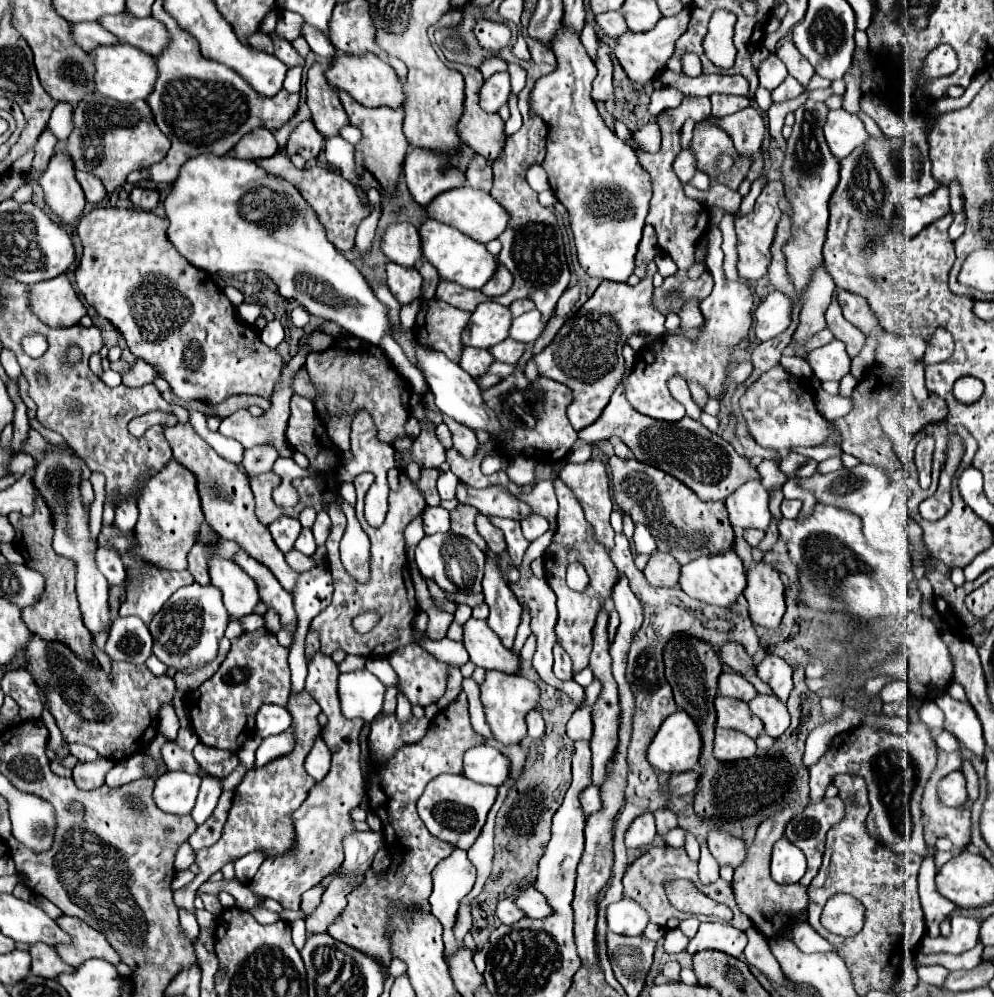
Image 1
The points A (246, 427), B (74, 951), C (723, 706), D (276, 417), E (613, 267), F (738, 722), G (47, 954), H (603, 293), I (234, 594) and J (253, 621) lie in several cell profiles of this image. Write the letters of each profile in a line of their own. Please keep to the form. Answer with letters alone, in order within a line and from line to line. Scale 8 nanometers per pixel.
A D
B
C F
E
G
H
I
J

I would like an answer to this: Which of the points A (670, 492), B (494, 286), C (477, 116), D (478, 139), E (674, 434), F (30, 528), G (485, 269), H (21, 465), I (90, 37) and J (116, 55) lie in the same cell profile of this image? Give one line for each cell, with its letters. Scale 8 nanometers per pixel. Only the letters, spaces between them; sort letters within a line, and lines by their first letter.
A
B
C D
E
F
G
H
I
J

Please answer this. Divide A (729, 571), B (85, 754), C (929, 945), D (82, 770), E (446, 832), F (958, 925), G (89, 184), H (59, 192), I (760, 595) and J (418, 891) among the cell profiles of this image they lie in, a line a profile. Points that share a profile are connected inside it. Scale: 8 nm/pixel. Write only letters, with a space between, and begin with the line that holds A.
A
B
C F
D
E
G
H
I
J

